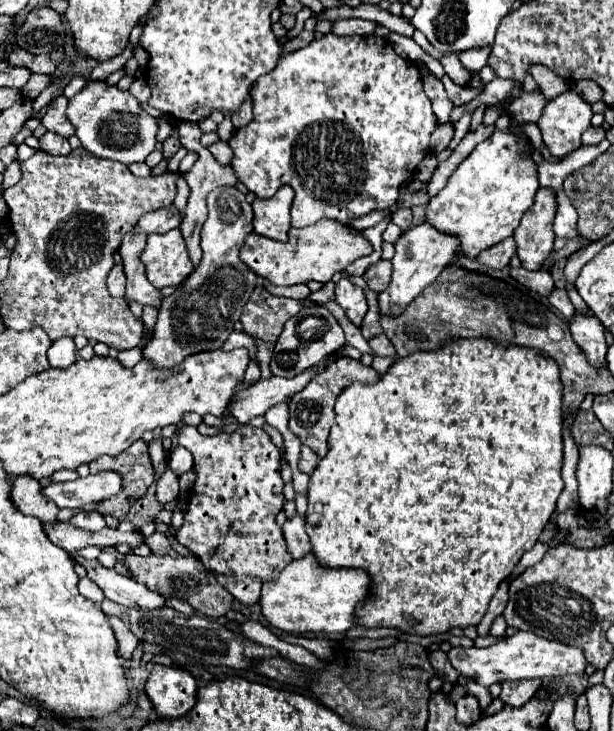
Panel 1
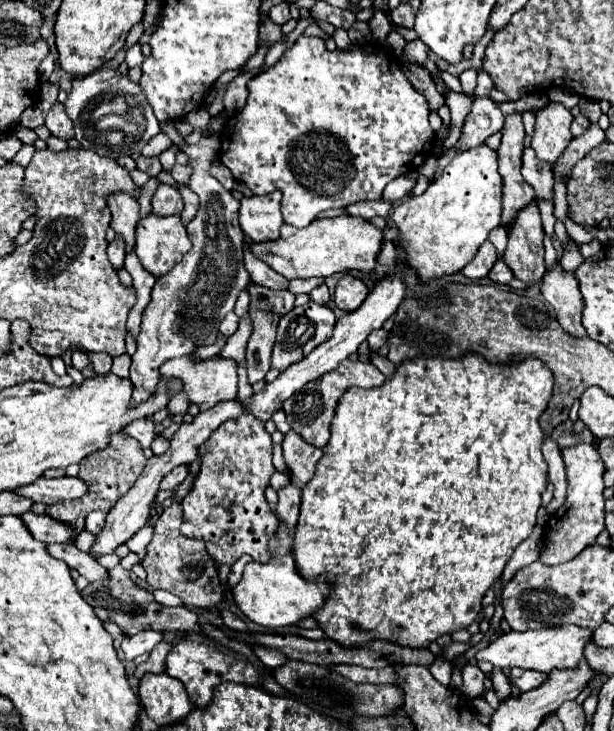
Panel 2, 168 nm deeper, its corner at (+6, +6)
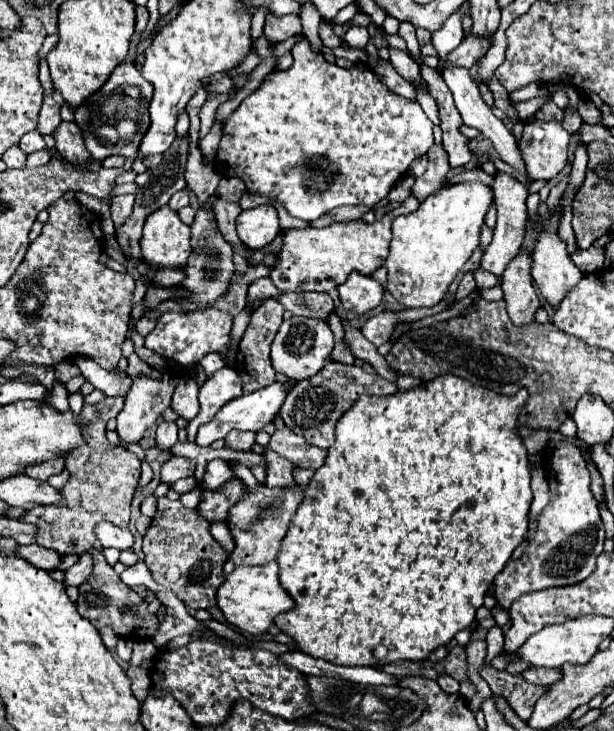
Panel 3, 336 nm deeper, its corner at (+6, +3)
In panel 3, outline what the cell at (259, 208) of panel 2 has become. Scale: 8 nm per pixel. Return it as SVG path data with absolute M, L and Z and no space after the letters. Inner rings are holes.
M258 206L244 210L236 220L238 238L250 250L258 250L274 240L280 232L278 216L272 206Z

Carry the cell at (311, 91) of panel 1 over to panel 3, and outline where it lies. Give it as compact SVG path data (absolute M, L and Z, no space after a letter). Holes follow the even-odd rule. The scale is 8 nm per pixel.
M308 40L298 42L294 46L292 54L294 54L294 64L292 64L290 70L278 72L278 74L274 74L274 72L268 74L264 78L264 82L260 84L260 88L254 90L248 98L244 98L242 104L226 118L226 122L224 122L224 134L222 134L222 140L218 144L216 162L214 162L218 174L220 176L238 176L246 184L246 190L248 192L260 194L260 196L266 196L266 198L272 198L272 200L280 202L288 210L290 216L300 218L300 220L306 220L306 222L316 220L322 214L330 212L332 208L344 206L344 204L362 204L362 206L372 208L376 202L380 202L384 196L388 196L388 192L392 190L392 186L408 172L410 162L430 150L430 146L434 144L434 138L432 138L434 124L422 112L422 108L418 106L416 100L406 100L402 96L392 94L366 64L354 64L348 70L346 68L338 68L336 64L328 64L322 54L314 54L310 50L310 42Z

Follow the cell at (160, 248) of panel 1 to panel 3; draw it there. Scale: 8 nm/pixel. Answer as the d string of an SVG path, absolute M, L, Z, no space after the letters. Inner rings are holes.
M162 206L146 218L140 246L148 264L178 268L192 254L190 226L170 206Z

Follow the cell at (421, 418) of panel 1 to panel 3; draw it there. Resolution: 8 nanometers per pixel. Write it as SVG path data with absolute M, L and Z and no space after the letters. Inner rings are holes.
M444 374L432 382L422 382L408 392L396 392L386 398L362 398L338 420L336 442L328 450L326 464L316 470L306 486L304 500L298 506L276 556L280 584L292 596L294 606L288 612L278 614L274 624L296 642L300 652L340 666L384 666L398 660L420 662L438 646L446 646L456 632L474 622L476 610L482 606L484 594L492 586L494 576L504 568L528 532L528 512L532 504L530 464L522 438L516 434L516 418L522 402L526 402L526 390L520 390L514 398L506 398L492 390L470 386L470 382L458 376ZM376 644L388 648L384 660L374 658L372 648Z

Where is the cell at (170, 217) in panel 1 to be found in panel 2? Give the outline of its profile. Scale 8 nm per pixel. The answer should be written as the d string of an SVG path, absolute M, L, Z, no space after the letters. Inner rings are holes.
M160 185L152 197L150 215L156 215L156 217L178 215L182 211L182 207L184 207L184 203L182 203L178 189L170 187L170 185Z

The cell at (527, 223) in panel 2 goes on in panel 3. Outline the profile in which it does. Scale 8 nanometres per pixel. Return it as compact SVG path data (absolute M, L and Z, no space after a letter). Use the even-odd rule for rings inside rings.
M528 252L518 254L504 270L502 292L508 316L514 326L528 326L534 322L536 310L540 308L540 298L532 286Z

